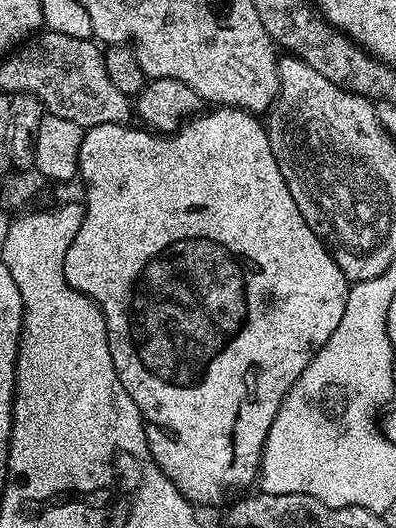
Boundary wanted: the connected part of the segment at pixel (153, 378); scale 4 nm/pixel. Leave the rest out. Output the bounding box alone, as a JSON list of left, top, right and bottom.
[62,107,348,507]

